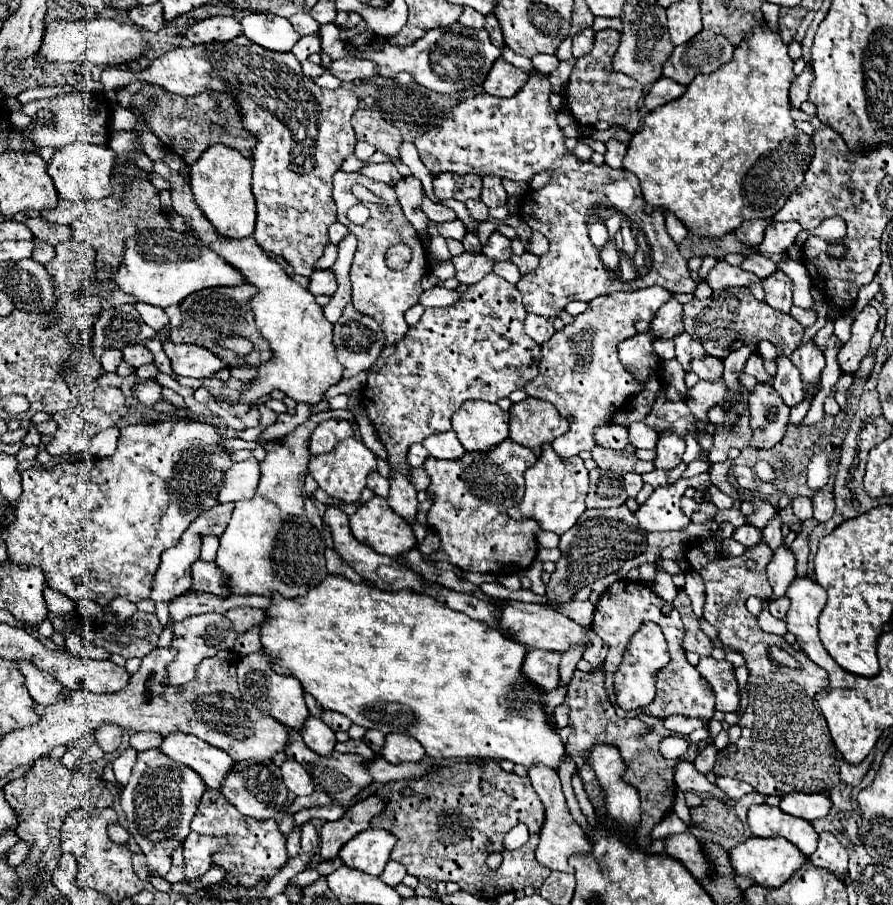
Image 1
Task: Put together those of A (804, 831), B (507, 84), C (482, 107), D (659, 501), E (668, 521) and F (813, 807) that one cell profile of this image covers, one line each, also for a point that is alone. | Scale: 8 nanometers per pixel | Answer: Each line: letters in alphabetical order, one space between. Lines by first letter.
A
B
C
D E
F

